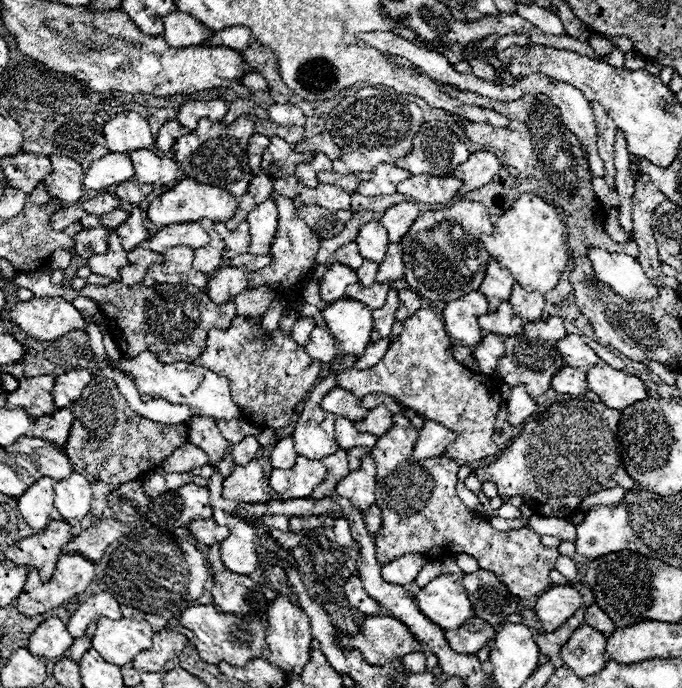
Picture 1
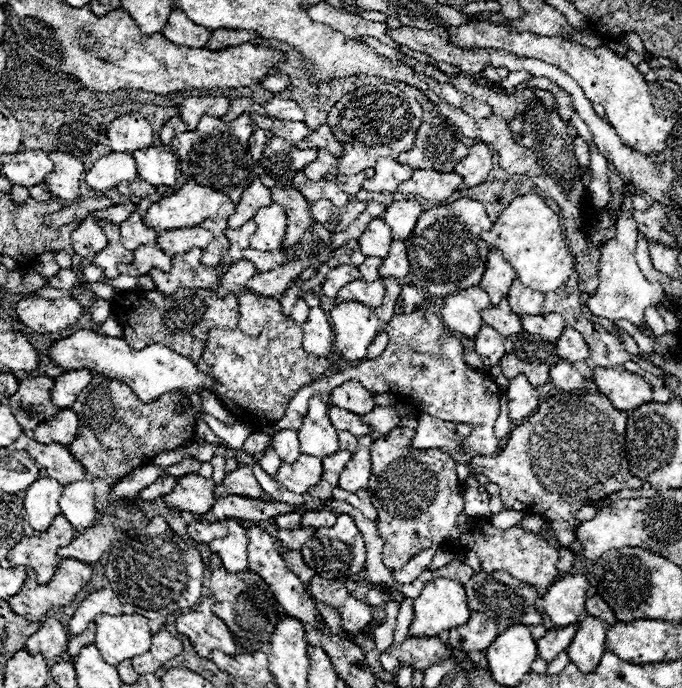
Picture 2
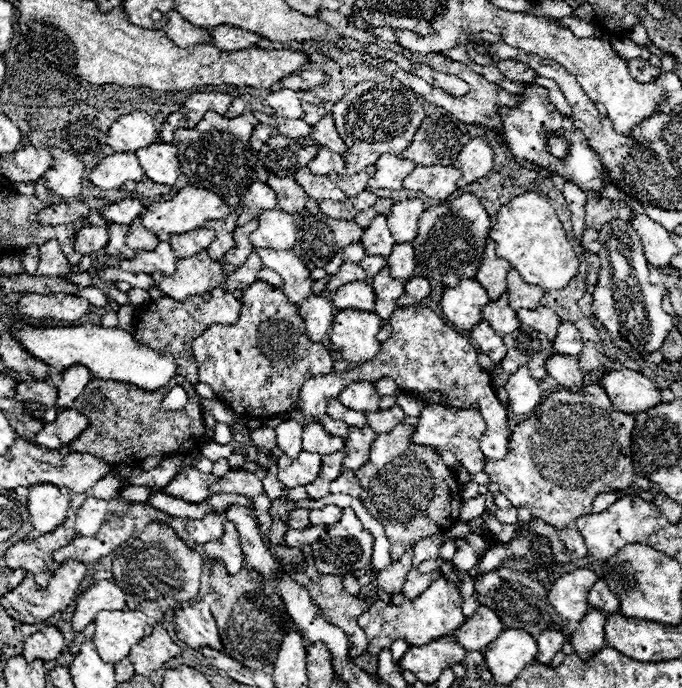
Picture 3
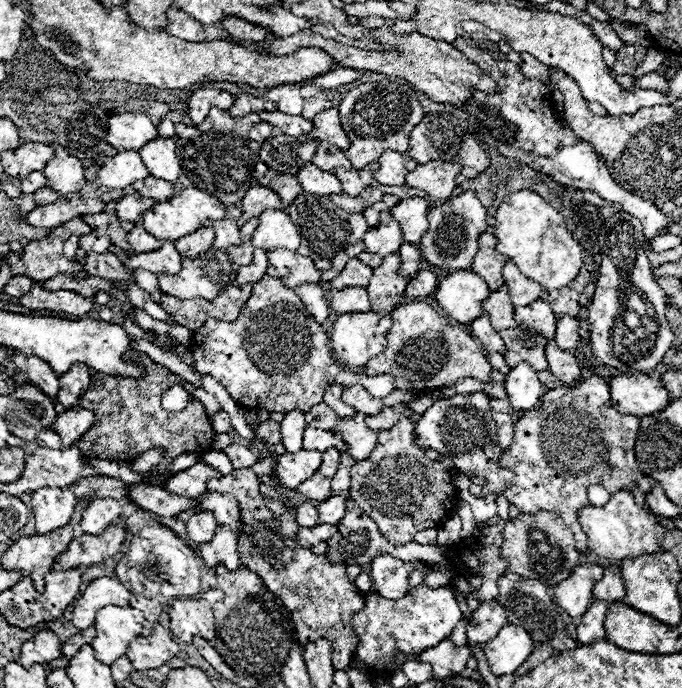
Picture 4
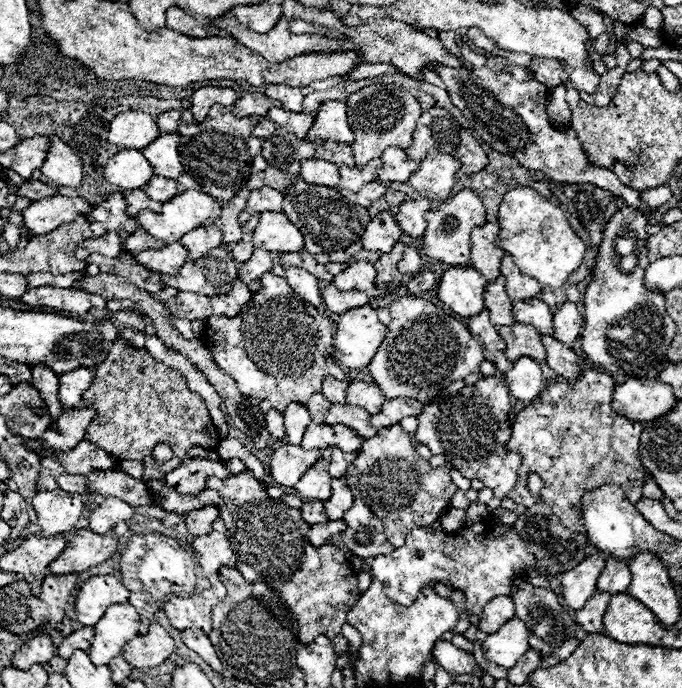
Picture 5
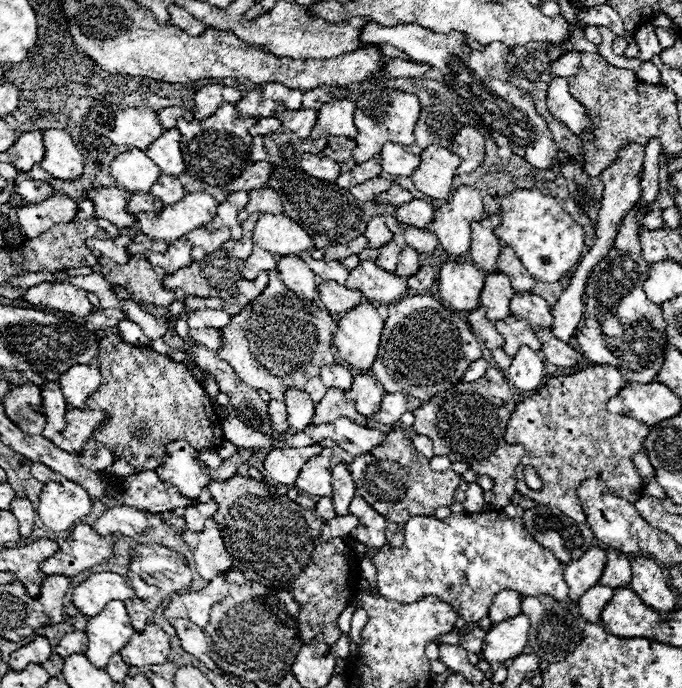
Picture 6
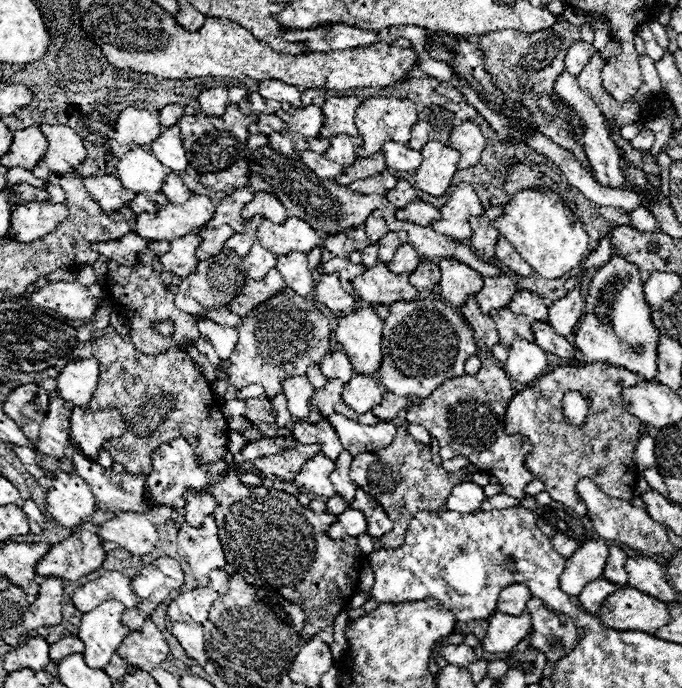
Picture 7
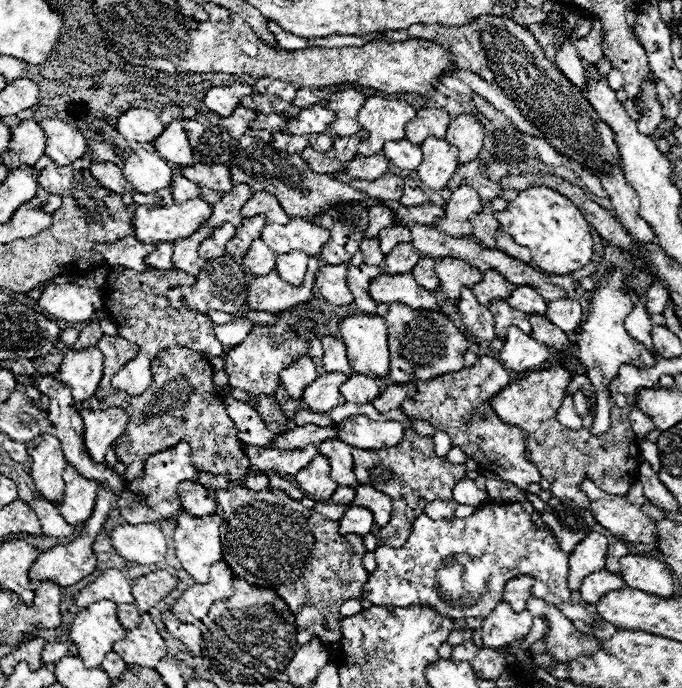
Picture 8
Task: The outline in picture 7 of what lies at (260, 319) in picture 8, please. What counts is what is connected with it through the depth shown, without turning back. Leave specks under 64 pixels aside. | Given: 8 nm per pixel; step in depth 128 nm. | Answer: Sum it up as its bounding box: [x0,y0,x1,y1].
[206,310,242,326]

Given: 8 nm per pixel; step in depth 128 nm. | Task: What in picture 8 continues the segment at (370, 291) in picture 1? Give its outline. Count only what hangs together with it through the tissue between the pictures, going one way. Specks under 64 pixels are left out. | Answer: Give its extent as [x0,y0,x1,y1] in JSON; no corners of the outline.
[316,264,354,306]

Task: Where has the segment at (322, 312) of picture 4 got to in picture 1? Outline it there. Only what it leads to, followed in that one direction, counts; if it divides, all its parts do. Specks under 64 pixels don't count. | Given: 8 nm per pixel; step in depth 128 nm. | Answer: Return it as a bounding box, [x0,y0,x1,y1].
[306,326,338,362]

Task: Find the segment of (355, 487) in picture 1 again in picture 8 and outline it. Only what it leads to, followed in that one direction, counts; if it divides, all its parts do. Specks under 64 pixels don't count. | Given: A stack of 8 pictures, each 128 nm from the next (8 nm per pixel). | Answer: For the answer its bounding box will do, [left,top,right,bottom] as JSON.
[304,372,346,412]

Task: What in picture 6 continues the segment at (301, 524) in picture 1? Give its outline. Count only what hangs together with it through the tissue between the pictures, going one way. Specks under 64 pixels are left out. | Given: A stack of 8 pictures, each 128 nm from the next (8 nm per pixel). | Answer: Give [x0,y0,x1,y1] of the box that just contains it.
[332,464,356,514]

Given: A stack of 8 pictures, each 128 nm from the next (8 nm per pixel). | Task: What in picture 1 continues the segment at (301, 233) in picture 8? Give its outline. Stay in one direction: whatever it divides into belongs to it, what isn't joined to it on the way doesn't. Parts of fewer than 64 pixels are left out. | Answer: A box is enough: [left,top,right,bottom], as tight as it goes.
[246,198,278,256]

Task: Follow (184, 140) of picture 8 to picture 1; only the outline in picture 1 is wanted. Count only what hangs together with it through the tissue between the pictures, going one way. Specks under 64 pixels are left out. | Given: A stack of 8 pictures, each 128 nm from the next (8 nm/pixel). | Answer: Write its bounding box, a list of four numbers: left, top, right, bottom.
[128,148,178,184]

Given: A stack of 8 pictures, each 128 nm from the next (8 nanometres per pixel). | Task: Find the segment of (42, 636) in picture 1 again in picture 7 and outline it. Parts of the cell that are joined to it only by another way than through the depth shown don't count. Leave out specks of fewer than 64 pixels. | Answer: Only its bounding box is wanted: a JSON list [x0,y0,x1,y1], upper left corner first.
[4,636,50,672]

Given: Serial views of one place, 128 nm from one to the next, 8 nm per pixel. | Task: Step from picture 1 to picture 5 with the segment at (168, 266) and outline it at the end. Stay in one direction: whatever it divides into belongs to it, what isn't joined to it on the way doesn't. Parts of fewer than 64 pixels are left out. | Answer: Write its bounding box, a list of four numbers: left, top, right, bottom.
[162,248,238,296]

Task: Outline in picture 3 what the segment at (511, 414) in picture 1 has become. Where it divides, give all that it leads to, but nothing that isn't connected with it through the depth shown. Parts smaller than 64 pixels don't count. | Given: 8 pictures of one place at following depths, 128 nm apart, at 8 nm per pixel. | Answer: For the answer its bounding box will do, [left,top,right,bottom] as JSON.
[504,366,542,416]

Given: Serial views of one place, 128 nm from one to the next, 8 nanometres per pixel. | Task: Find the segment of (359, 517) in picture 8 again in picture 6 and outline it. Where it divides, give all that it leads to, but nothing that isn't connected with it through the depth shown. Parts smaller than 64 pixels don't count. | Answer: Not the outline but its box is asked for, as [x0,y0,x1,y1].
[320,514,358,542]

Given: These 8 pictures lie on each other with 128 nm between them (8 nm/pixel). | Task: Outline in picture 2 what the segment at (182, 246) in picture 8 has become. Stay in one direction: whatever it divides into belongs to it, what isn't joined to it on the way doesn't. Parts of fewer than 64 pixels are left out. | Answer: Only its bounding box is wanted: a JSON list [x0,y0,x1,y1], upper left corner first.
[118,246,172,276]

